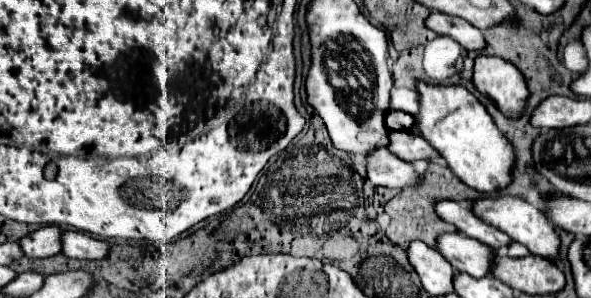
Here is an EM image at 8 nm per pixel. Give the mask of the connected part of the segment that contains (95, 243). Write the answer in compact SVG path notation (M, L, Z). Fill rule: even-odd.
M63 231L61 253L73 259L103 259L109 251L105 241L93 239L81 231Z

